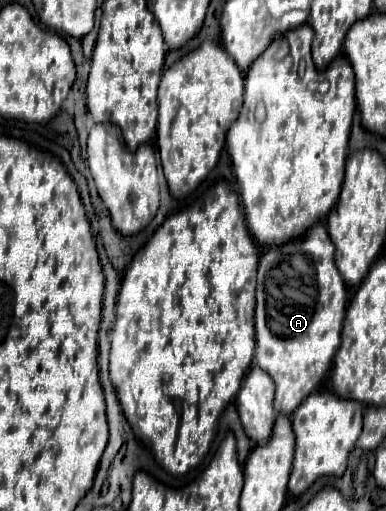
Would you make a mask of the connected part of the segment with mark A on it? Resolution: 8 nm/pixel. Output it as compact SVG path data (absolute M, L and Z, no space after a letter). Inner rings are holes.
M323 224L313 226L301 242L277 246L261 256L257 272L257 312L255 312L255 362L275 382L275 410L291 416L293 410L321 384L333 364L333 354L341 342L341 326L345 318L347 286L333 262L335 246Z

